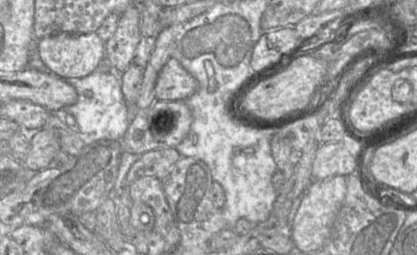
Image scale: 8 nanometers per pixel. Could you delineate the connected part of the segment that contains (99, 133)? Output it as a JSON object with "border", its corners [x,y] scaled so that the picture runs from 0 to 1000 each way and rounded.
{"border":[[[249,220],[235,271],[221,290],[199,306],[158,314],[182,349],[187,388],[180,408],[156,416],[139,443],[168,443],[182,463],[182,502],[204,569],[235,549],[293,549],[297,541],[317,471],[317,443],[293,365],[288,294],[269,275]]]}

